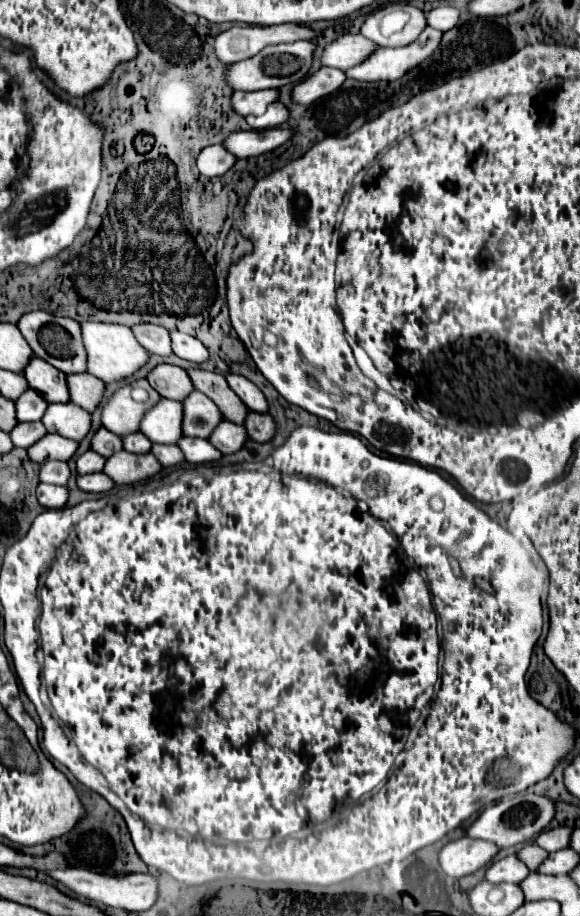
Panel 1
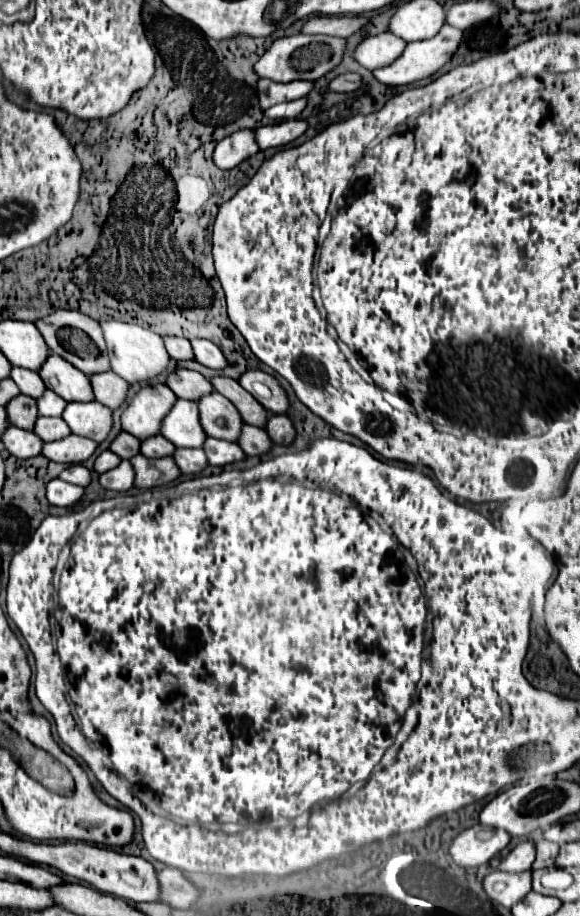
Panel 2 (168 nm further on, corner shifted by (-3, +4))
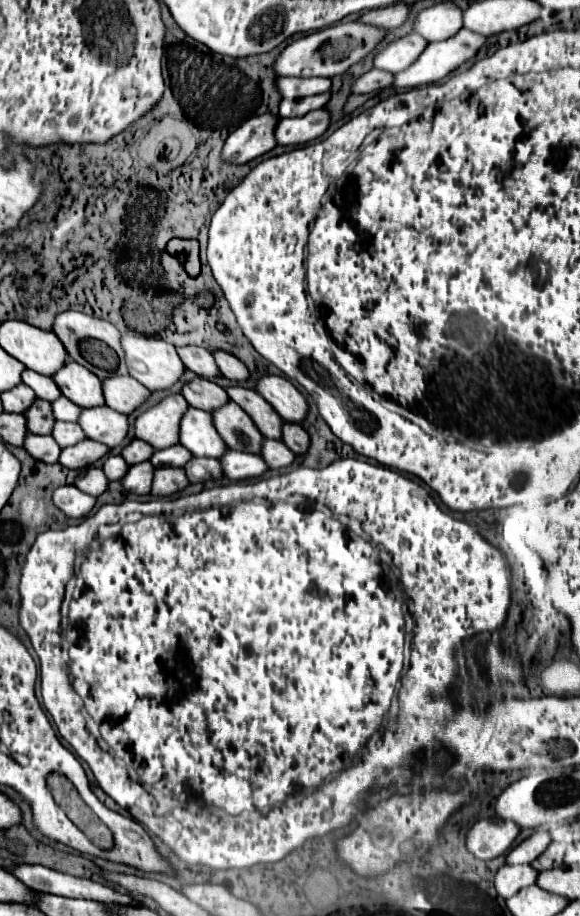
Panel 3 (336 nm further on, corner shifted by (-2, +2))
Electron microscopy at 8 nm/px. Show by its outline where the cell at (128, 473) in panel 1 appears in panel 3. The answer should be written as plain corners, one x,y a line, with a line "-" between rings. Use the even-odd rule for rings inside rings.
162,467
154,473
152,483
152,495
154,497
168,497
172,493
178,493
188,487
188,477
184,469
178,467

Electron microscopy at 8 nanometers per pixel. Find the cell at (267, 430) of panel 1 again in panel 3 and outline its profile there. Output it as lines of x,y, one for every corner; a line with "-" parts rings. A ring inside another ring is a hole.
284,423
282,441
284,441
296,455
306,453
306,449
310,447
310,437
308,437
308,433
302,429
302,425
298,425
298,423

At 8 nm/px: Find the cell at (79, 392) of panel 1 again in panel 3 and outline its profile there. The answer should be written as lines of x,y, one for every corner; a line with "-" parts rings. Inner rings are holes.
130,375
112,377
104,381
104,397
106,405
130,415
150,397
150,389
146,389
140,381
134,381

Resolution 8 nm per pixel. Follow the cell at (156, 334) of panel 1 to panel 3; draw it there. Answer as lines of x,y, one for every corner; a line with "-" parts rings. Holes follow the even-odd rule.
190,345
190,347
180,347
180,349
176,349
176,351
178,351
178,355
182,357
184,365
186,365
190,371
194,371
196,375
206,377
206,379
222,377
220,369
218,369
218,365
216,365
216,361
214,361
214,357
212,357
212,353
210,353
208,349

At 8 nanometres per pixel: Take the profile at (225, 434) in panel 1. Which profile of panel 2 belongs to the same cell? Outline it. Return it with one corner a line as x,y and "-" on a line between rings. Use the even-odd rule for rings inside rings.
243,425
241,435
237,439
237,445
243,449
245,455
263,455
271,447
271,439
261,427

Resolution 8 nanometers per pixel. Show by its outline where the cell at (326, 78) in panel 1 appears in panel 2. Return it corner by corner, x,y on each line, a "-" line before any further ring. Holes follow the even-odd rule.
343,73
335,79
329,81
327,89
329,91
339,91
339,93
351,93
351,91
357,91
361,85
361,75
357,73

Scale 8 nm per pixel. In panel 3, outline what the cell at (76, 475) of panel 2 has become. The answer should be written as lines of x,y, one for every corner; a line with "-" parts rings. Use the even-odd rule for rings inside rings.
88,467
88,469
84,469
78,475
78,479
76,479
76,487
80,491
88,493
88,495
94,495
94,497
102,495
108,489
108,483
110,481
106,479
106,475
104,475
104,471
100,467

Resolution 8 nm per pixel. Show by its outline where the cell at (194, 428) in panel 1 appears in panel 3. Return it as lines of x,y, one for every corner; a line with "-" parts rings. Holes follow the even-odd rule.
228,401
224,407
216,409
214,413
214,425
226,445
230,449
246,451
246,453
260,453
260,445
264,441
262,433
250,419
250,415
244,413
242,407
238,407
234,401

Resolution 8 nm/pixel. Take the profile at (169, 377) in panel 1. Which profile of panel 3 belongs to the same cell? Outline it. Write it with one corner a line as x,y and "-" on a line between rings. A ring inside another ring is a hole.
196,377
190,383
186,383
182,389
182,395
190,403
190,407
196,407
202,411
214,411
230,401
228,393
224,393
220,385
202,377

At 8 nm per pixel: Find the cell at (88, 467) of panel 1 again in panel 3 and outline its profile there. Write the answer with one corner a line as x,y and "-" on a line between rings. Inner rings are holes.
116,455
116,457
108,457
106,461
104,461
104,473
106,473
106,477
110,479
110,481
120,481
124,475
126,475
126,469
128,469
128,463
120,457
120,455

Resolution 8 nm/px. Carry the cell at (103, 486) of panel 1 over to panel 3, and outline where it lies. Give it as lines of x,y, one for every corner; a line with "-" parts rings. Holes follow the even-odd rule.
150,461
138,463
138,465
132,465
128,469
128,473
122,479
122,485
132,493
148,495
150,493
150,485
152,485
152,477
154,477
154,467
150,465

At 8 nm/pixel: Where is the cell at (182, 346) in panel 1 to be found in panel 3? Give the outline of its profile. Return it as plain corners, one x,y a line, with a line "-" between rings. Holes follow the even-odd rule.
212,351
212,355
214,355
214,359
216,359
224,377
228,377
232,381
246,381
250,377
248,367
238,357
234,357
226,351

